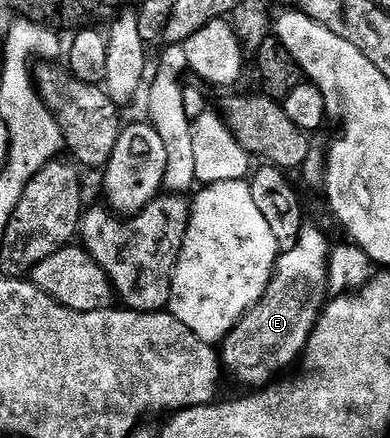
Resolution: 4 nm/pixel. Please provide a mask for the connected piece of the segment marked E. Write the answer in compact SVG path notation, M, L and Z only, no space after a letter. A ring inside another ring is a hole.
M303 225L296 248L279 253L273 280L264 296L244 315L220 344L223 367L242 382L256 388L273 383L281 370L303 357L314 326L328 301L328 267L332 245L322 230Z

